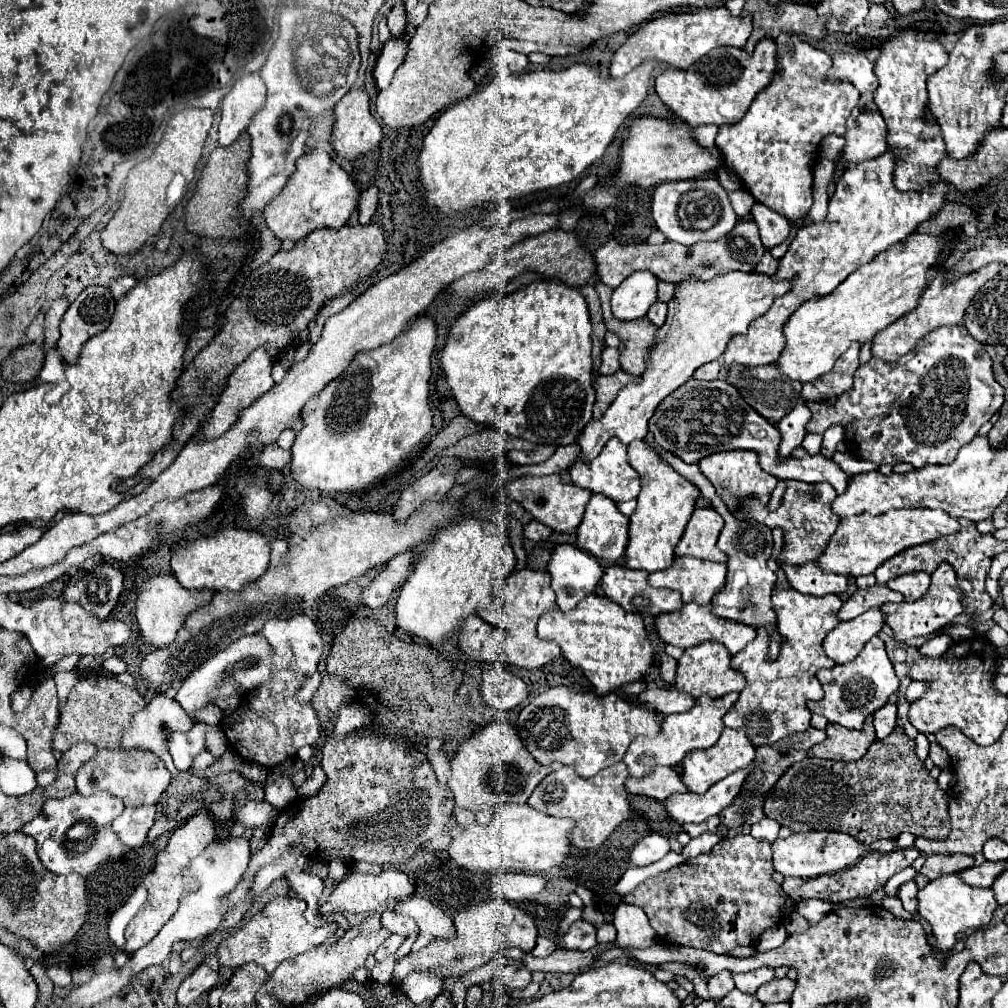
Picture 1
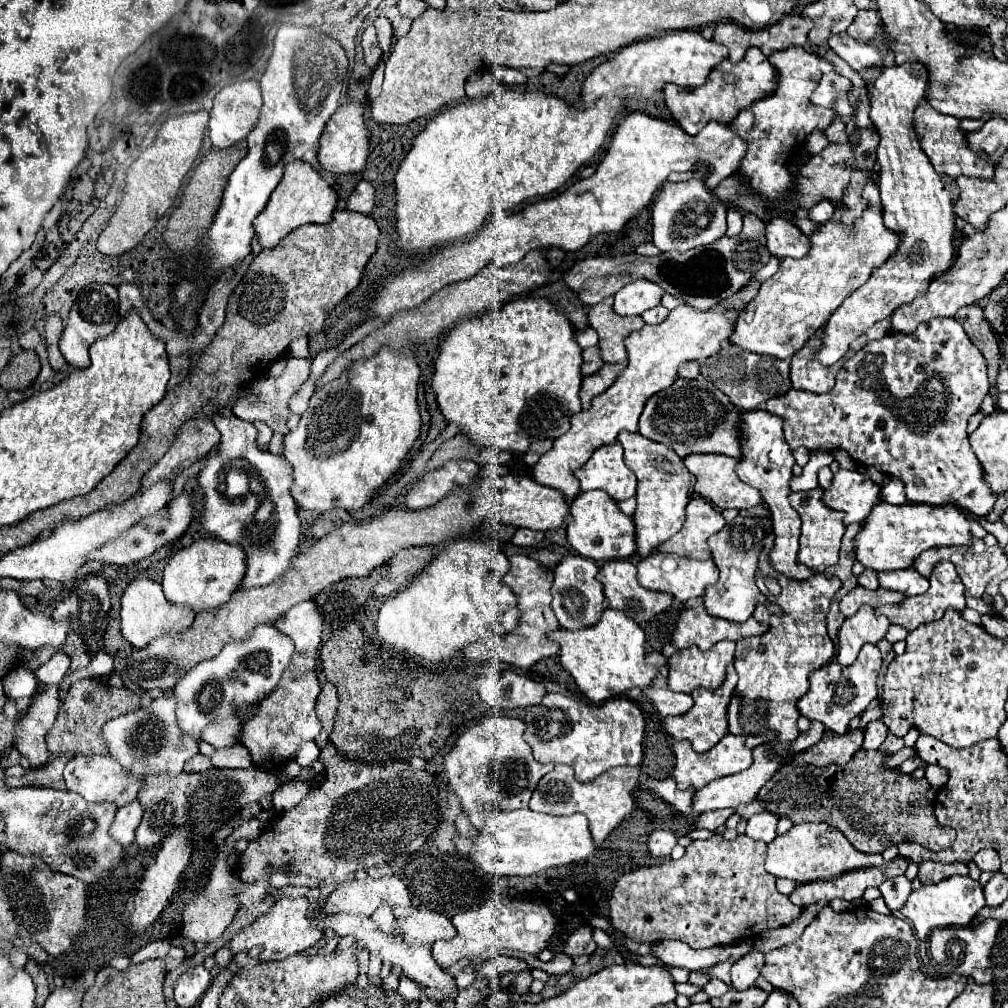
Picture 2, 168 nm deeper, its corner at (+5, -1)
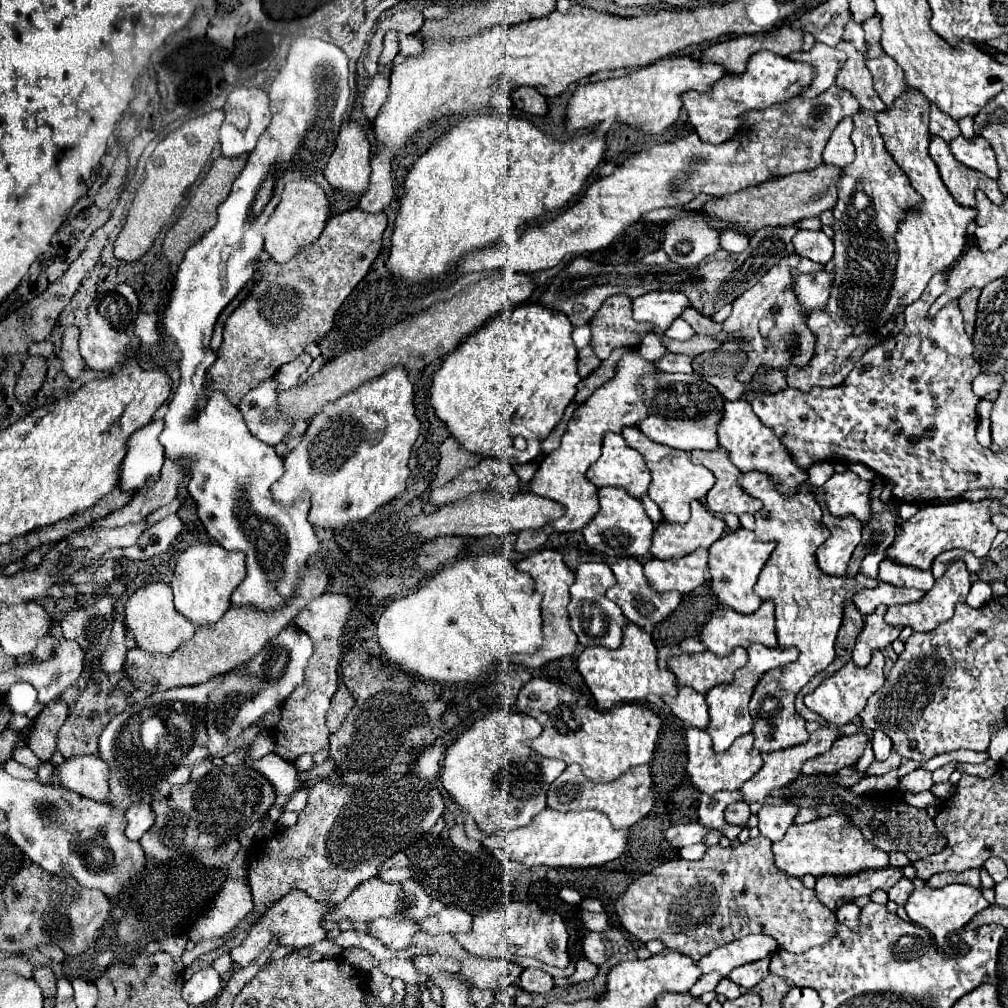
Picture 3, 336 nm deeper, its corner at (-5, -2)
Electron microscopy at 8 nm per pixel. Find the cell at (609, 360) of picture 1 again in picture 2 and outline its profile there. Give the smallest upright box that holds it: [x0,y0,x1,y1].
[581,346,605,376]

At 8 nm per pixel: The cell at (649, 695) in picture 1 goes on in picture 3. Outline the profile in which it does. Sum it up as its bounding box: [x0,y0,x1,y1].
[669,687,709,729]

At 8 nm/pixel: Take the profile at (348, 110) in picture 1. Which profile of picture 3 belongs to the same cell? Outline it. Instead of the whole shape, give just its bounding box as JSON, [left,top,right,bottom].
[323,123,371,193]

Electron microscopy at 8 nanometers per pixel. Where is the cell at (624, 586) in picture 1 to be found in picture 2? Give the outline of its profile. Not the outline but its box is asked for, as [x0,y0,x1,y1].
[597,560,673,622]

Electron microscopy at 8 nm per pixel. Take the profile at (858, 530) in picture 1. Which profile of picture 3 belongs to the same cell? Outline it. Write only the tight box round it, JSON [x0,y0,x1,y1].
[887,499,997,569]

